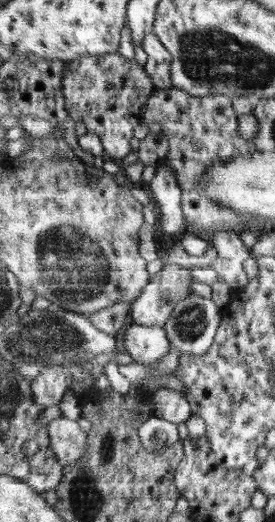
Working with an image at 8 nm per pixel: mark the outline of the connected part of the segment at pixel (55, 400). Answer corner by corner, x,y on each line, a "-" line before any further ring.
64,364
47,367
34,382
31,382
35,403
46,408
59,405
72,387
71,379
71,374

